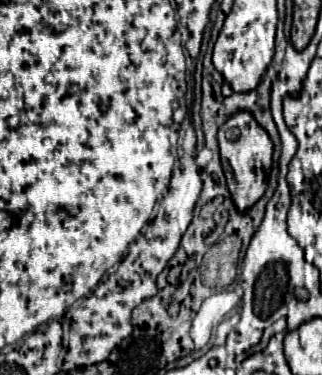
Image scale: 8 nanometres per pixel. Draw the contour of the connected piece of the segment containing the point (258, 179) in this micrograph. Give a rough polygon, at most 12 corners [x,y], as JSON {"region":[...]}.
{"region":[[250,113],[220,127],[228,191],[246,213],[266,191],[272,141]]}

